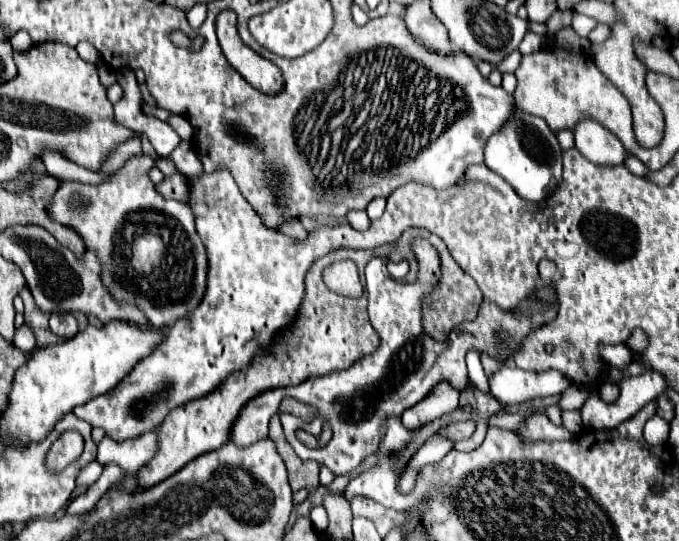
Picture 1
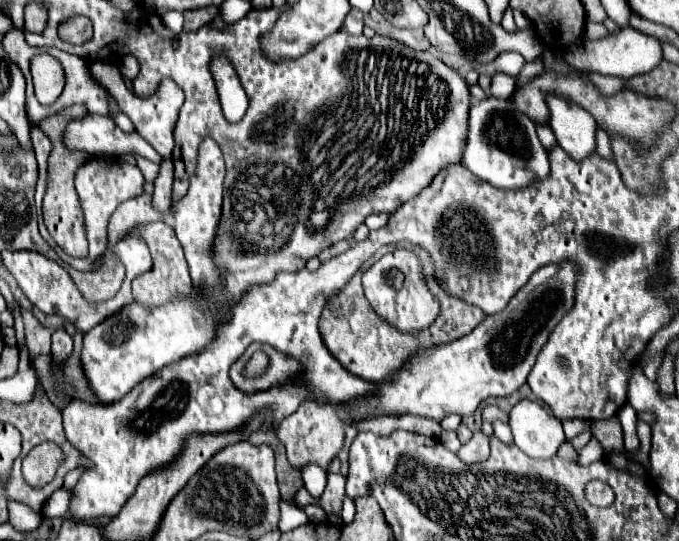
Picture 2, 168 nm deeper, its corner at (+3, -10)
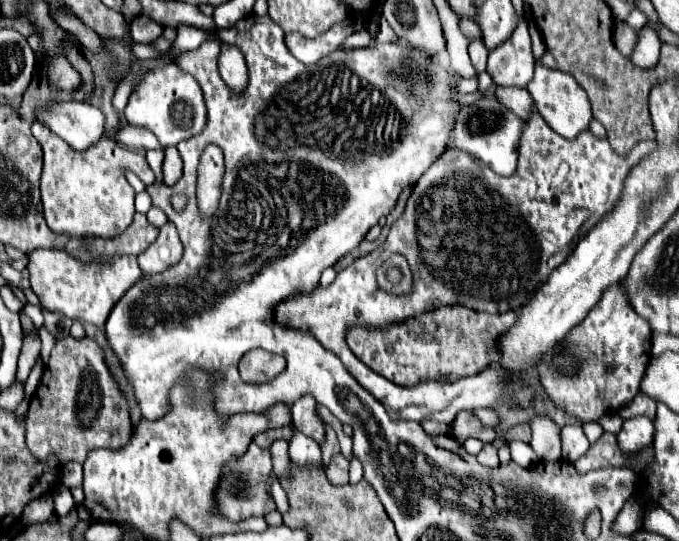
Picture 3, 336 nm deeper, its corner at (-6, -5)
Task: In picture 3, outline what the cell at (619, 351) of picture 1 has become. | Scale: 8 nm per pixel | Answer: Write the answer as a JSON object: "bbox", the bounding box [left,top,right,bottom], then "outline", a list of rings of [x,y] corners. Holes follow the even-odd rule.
{"bbox":[562,423,590,461],"outline":[[[578,423],[562,427],[562,459],[564,461],[576,461],[576,457],[582,457],[588,451],[590,443]]]}

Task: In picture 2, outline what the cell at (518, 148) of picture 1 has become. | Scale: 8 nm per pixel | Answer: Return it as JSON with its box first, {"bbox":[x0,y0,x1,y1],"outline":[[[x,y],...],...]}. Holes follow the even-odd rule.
{"bbox":[461,98,549,188],"outline":[[[485,98],[469,110],[469,130],[461,164],[495,188],[521,188],[549,174],[547,150],[541,146],[535,124],[513,102]]]}

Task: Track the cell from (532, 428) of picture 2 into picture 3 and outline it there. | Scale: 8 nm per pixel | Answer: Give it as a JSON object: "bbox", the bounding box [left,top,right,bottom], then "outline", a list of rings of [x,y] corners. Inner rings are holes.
{"bbox":[530,415,562,461],"outline":[[[536,415],[530,419],[532,441],[530,447],[538,453],[542,461],[558,461],[562,457],[562,441],[558,433],[562,431],[558,423],[554,423],[548,415]]]}

